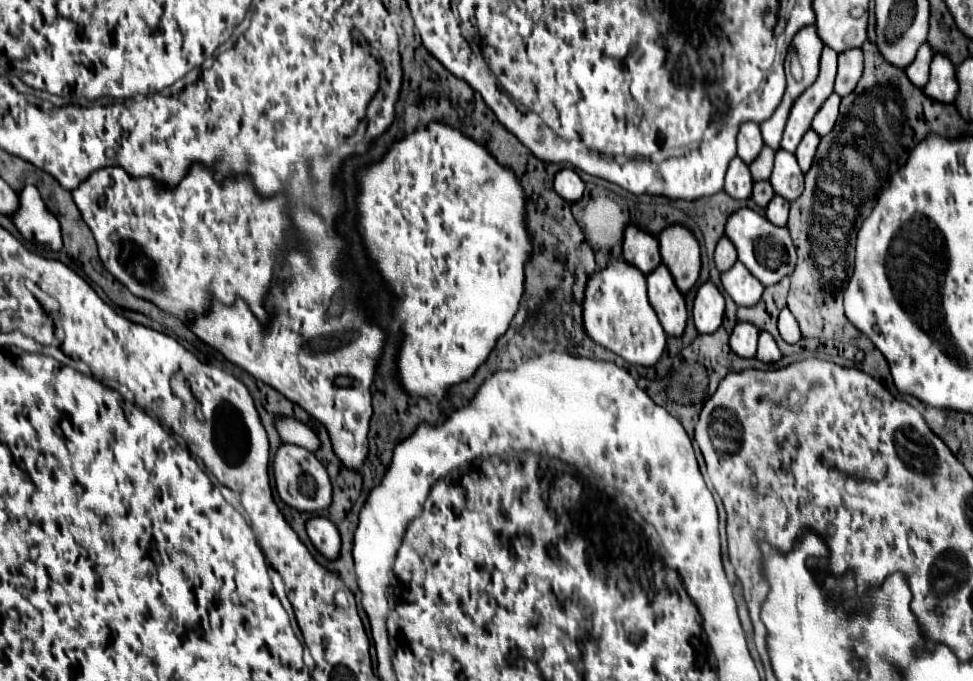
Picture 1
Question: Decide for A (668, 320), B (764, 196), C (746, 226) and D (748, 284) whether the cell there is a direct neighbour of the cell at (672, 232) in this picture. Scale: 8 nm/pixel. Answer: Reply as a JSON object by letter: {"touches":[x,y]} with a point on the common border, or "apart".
{"A":{"touches":[672,278]},"B":"apart","C":"apart","D":"apart"}

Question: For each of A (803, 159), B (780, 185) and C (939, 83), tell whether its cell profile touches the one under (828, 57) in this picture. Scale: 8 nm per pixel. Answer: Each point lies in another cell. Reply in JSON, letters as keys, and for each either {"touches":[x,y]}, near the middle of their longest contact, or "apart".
{"A":{"touches":[801,139]},"B":{"touches":[787,151]},"C":"apart"}

